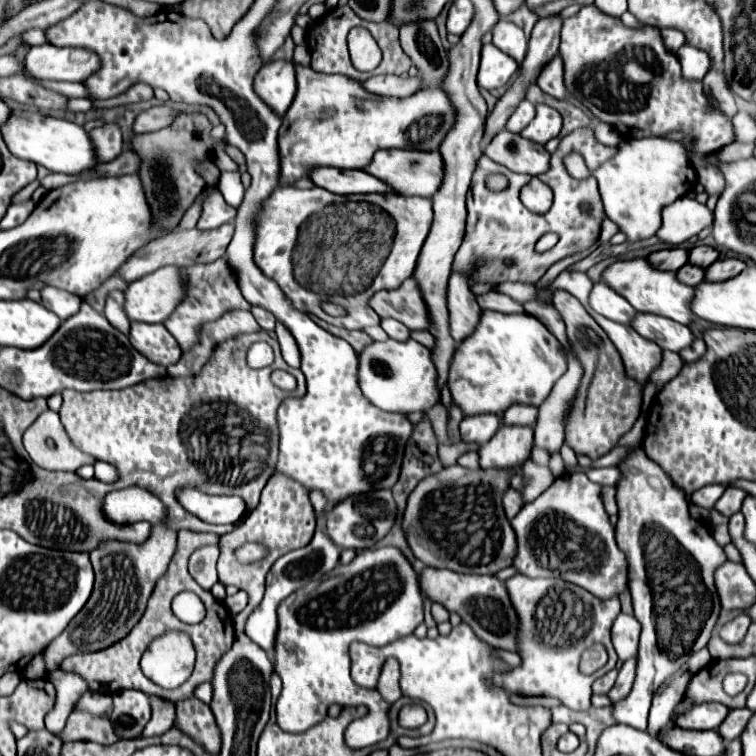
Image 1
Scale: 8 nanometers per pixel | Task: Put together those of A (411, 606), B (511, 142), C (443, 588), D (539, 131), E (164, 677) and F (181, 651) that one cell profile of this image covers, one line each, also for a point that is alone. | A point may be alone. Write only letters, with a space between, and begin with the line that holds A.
A
B
C
D
E F

